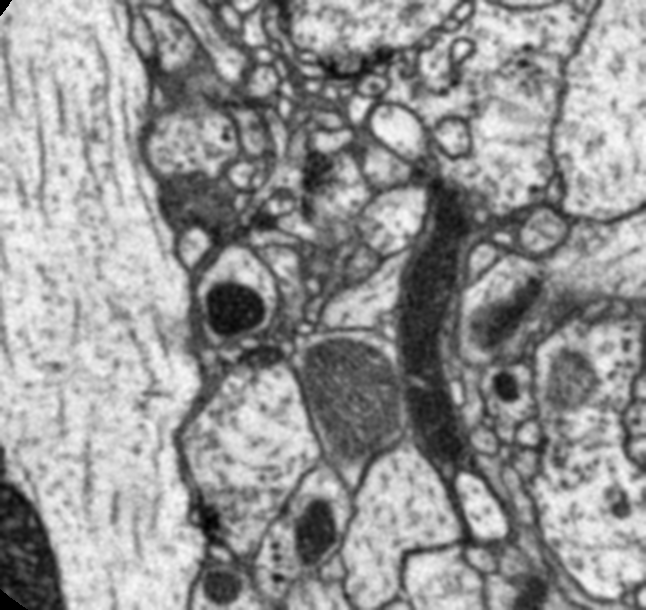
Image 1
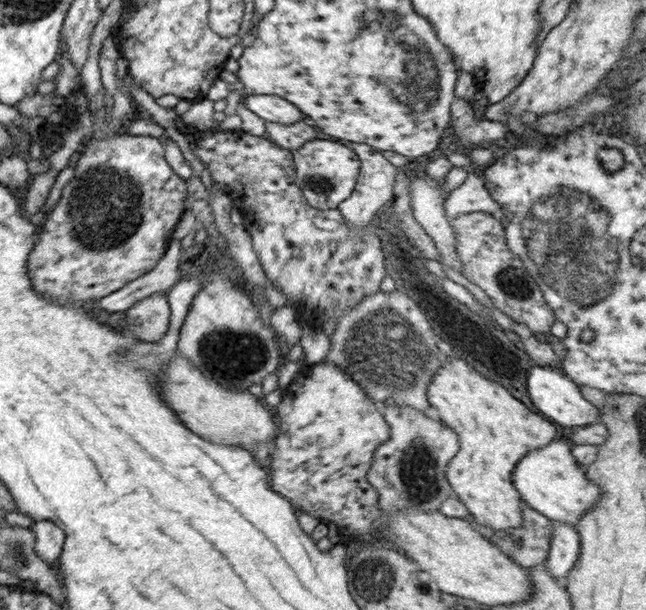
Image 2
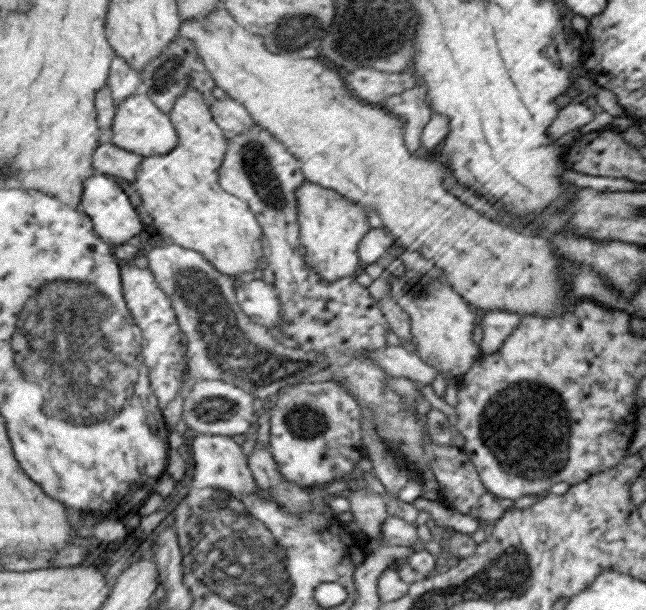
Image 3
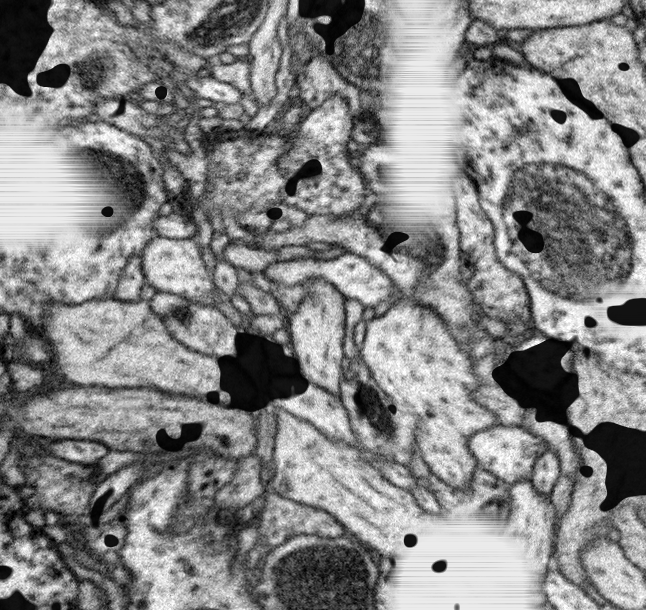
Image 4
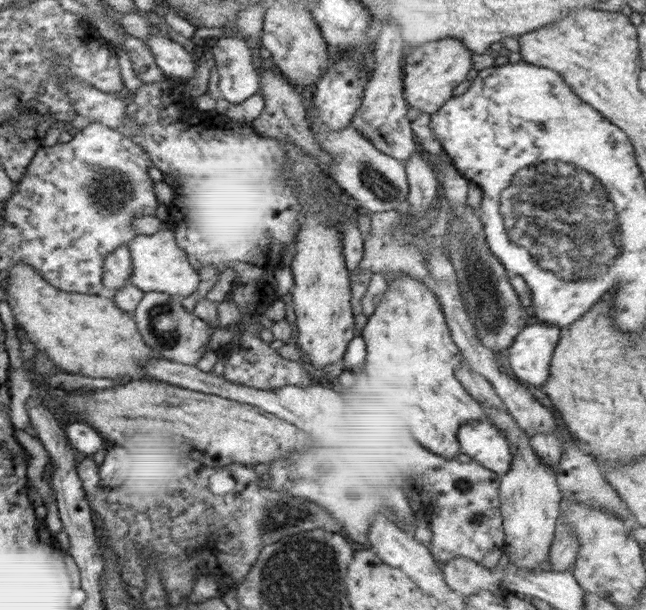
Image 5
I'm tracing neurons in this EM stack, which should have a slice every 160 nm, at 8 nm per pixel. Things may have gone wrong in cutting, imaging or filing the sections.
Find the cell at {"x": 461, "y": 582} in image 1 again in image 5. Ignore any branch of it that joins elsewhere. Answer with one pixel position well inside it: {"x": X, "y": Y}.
{"x": 480, "y": 440}

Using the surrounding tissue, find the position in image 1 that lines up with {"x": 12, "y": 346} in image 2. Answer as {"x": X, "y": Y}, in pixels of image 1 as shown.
{"x": 54, "y": 194}

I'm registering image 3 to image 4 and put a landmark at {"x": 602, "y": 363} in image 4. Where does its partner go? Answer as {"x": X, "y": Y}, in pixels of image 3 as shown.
{"x": 61, "y": 212}

